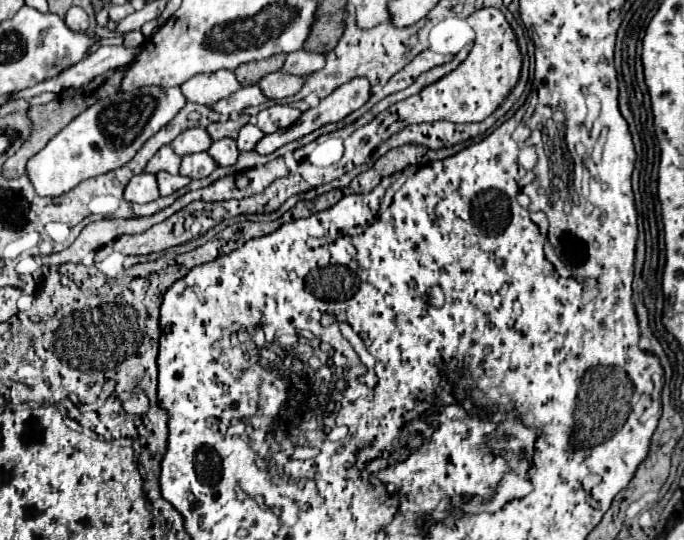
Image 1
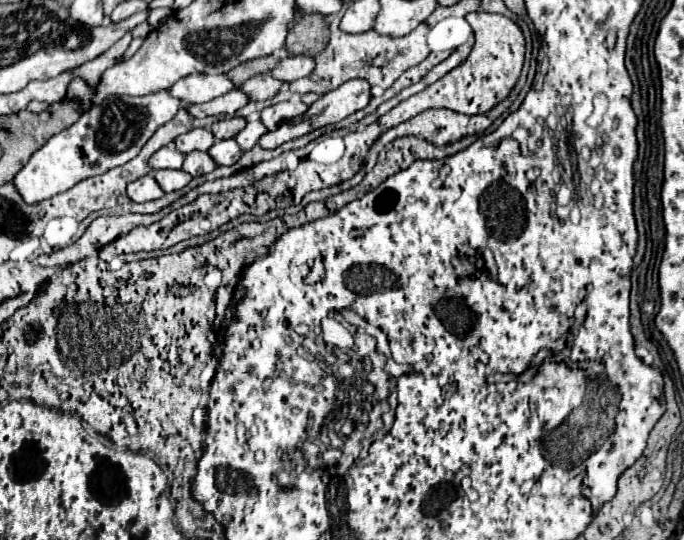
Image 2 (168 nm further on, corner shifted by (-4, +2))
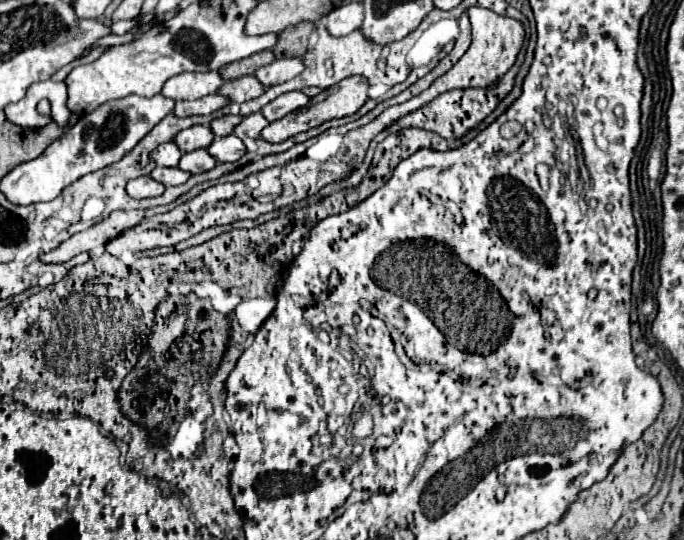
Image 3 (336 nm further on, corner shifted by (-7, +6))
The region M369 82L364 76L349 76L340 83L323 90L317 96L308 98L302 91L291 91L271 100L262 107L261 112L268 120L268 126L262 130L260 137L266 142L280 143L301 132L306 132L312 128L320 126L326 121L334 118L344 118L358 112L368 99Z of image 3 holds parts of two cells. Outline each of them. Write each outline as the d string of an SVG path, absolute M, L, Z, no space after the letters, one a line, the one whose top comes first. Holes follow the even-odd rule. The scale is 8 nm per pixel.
M349 76L349 78L341 80L335 86L327 88L327 90L323 90L317 96L310 98L308 105L304 106L304 108L291 112L291 114L284 116L284 118L276 120L276 122L268 123L268 126L260 133L260 137L266 140L266 142L280 143L298 133L316 128L326 121L355 114L366 103L366 100L369 100L368 84L369 82L364 76Z
M302 91L286 92L262 107L261 112L264 118L272 123L291 114L291 112L304 108L308 105L308 101L310 98Z

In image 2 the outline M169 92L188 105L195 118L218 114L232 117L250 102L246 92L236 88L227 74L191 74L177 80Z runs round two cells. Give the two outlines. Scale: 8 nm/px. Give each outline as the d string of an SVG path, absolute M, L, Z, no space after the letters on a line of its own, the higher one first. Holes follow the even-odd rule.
M191 74L185 76L169 89L171 95L179 98L184 105L209 102L218 96L228 94L235 88L227 74Z
M235 87L228 94L218 96L218 98L209 102L188 105L188 108L191 115L195 116L195 118L205 118L206 116L218 114L232 117L249 102L249 96L247 96L246 92L243 92L241 87Z

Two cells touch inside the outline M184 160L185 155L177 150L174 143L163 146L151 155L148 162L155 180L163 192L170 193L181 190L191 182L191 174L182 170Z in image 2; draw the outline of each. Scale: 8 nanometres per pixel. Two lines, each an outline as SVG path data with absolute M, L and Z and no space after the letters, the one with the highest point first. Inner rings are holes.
M172 143L167 144L167 146L163 146L160 150L157 150L155 154L151 155L151 159L148 160L148 162L152 168L152 172L154 172L156 170L164 169L182 169L184 160L185 155L183 155L182 152L179 152L174 143Z
M164 169L153 172L155 180L157 180L161 190L166 193L175 192L185 188L191 182L192 176L182 169Z

